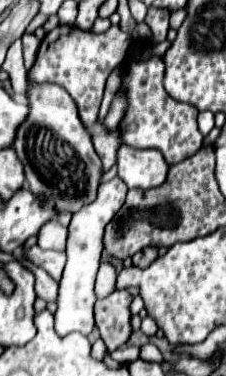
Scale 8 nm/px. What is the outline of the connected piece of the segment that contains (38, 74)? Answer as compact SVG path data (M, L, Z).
M59 25L59 29L53 29L43 37L37 53L37 61L31 67L29 77L33 81L53 81L65 87L79 107L81 123L85 125L85 129L91 129L97 123L105 81L109 73L115 69L115 65L127 59L129 43L131 43L131 35L121 31L119 27L111 27L105 33L83 33L77 27Z

